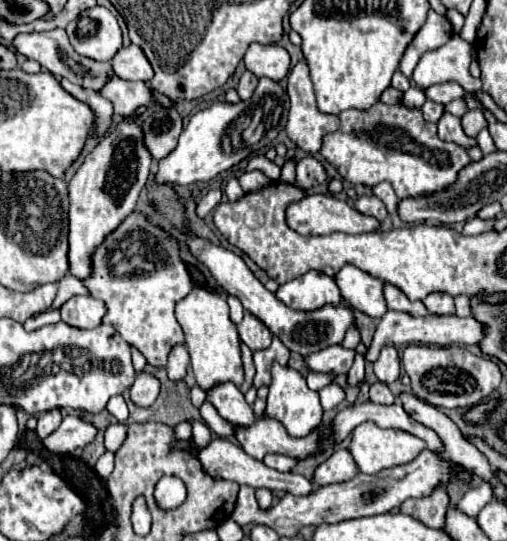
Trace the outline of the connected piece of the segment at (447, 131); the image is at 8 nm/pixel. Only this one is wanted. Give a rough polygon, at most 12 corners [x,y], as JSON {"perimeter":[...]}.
{"perimeter":[[445,113],[439,127],[443,141],[465,149],[477,145],[475,137],[465,135],[461,119]]}

